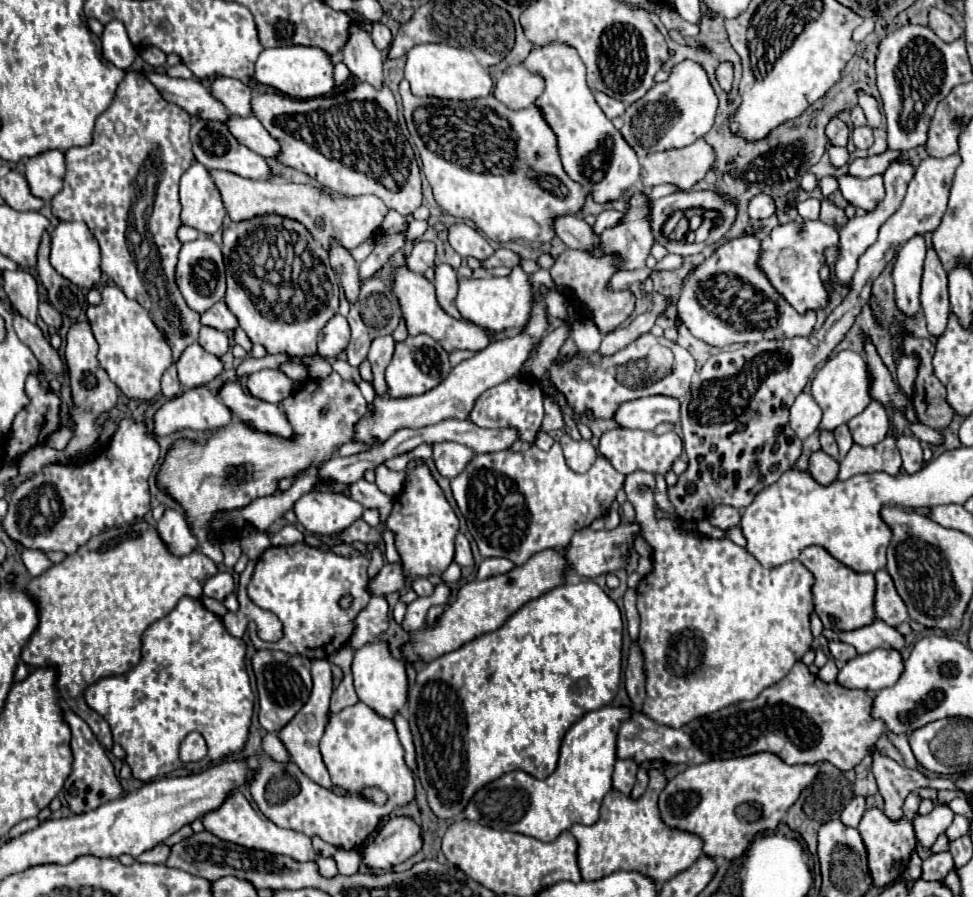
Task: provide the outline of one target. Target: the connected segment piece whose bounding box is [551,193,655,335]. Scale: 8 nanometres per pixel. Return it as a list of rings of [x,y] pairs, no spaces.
[[[637,193],[631,199],[631,207],[627,209],[625,219],[613,229],[603,231],[599,239],[599,255],[593,255],[589,251],[565,249],[551,267],[551,277],[555,285],[565,287],[573,295],[573,299],[577,299],[577,303],[581,305],[577,313],[585,319],[591,319],[603,335],[615,331],[621,323],[625,323],[635,309],[635,295],[631,291],[611,291],[607,285],[617,271],[633,271],[645,267],[649,249],[655,243],[647,213],[649,203],[643,193]]]

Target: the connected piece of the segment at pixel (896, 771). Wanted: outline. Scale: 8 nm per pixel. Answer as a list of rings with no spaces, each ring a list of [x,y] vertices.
[[[871,747],[869,753],[873,757],[873,775],[877,779],[881,795],[885,799],[885,813],[889,819],[903,817],[901,805],[903,805],[905,797],[919,787],[955,789],[953,781],[949,781],[945,777],[931,779],[931,777],[925,777],[923,773],[919,773],[917,769],[907,769],[905,765],[899,765],[893,759],[879,753],[877,747]]]

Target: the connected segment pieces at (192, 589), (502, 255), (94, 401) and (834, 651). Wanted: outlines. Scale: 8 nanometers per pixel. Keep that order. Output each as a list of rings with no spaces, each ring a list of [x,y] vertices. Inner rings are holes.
[[[145,521],[107,529],[25,585],[25,591],[35,595],[39,625],[21,659],[35,669],[57,671],[61,701],[91,727],[101,747],[109,751],[113,747],[111,729],[87,707],[83,691],[103,677],[133,669],[141,659],[141,633],[171,613],[181,597],[199,597],[203,583],[215,573],[217,565],[199,551],[185,557],[171,555],[157,529]]]
[[[497,249],[495,255],[487,261],[483,261],[485,267],[515,267],[515,265],[521,265],[521,255],[511,251],[511,249]]]
[[[75,321],[69,327],[67,333],[67,347],[65,347],[65,361],[67,361],[67,371],[71,379],[71,395],[73,395],[74,407],[70,410],[71,421],[73,424],[73,439],[63,451],[55,451],[49,445],[37,445],[33,451],[29,451],[25,457],[21,457],[19,471],[29,471],[31,475],[37,475],[43,467],[53,465],[53,463],[63,463],[71,465],[77,459],[83,457],[83,453],[97,443],[97,433],[95,433],[94,419],[97,419],[101,413],[109,413],[119,399],[119,389],[117,385],[109,379],[107,371],[99,365],[97,361],[97,343],[91,333],[91,327],[87,321]]]
[[[829,641],[829,651],[837,663],[847,663],[857,657],[857,651],[851,645],[841,643],[841,641]]]

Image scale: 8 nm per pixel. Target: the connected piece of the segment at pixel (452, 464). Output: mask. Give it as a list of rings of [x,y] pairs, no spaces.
[[[435,443],[433,445],[435,467],[447,479],[459,475],[471,457],[473,457],[473,451],[469,451],[469,447],[461,447],[459,443]]]

